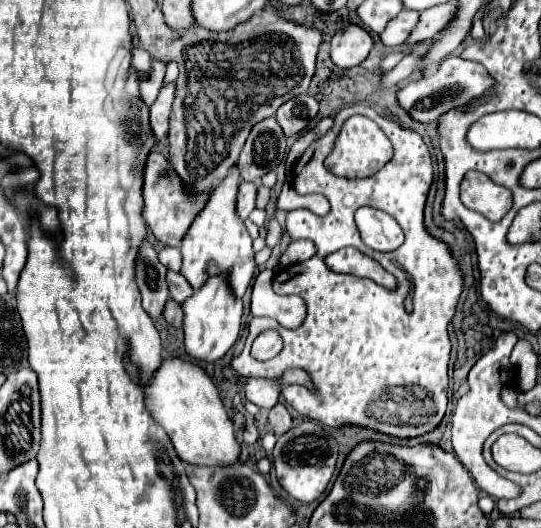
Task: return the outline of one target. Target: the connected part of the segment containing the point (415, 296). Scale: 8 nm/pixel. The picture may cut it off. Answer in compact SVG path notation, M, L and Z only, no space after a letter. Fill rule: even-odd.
M368 105L340 109L334 115L332 129L310 145L312 151L308 151L308 157L300 157L300 161L294 165L292 187L296 193L322 193L332 205L326 217L318 217L308 209L294 209L286 215L286 231L290 239L310 239L316 243L318 253L304 263L280 271L274 279L274 291L278 295L300 295L308 307L306 321L298 329L284 329L276 319L253 317L248 325L244 351L232 359L232 367L242 377L278 377L288 367L302 367L310 373L318 391L312 393L300 385L290 385L282 391L284 399L300 415L316 419L328 427L356 425L390 437L410 439L434 431L446 413L450 359L448 325L462 293L462 273L450 249L442 241L430 237L424 229L424 203L434 171L430 151L416 131L402 129L392 119L390 125L378 123L378 127L382 127L394 145L394 157L382 171L368 179L342 179L322 165L324 157L330 153L334 135L338 135L338 127L342 127L342 119L348 119L356 113L378 123L378 113ZM363 206L382 209L392 215L406 235L404 245L392 253L368 249L362 243L354 223L356 209ZM346 245L356 247L364 255L376 259L389 273L396 275L398 289L389 291L378 287L370 279L342 277L330 271L324 263L324 257ZM399 267L408 273L408 277L399 273ZM409 294L412 295L414 309L406 313L404 303ZM264 329L280 331L284 349L272 361L260 363L252 359L250 345Z

